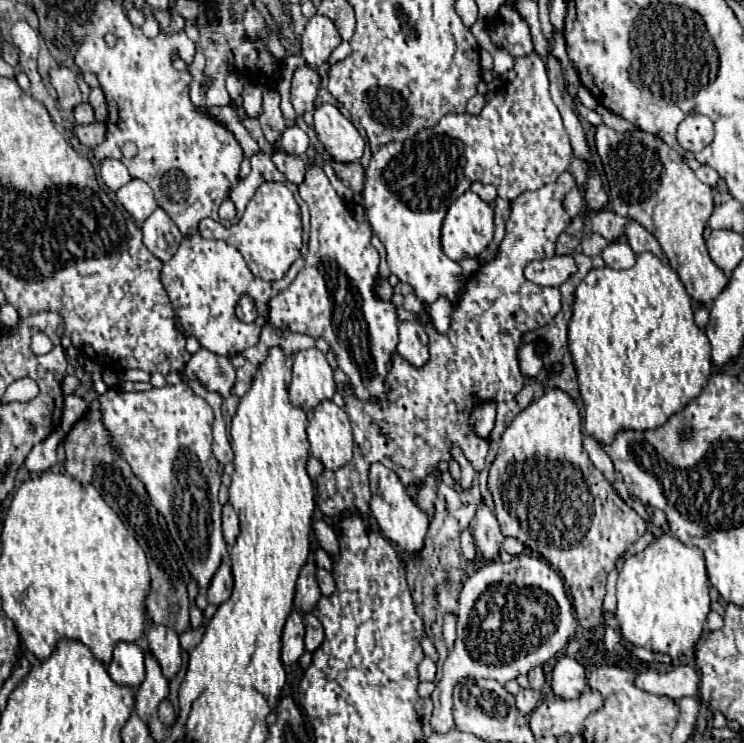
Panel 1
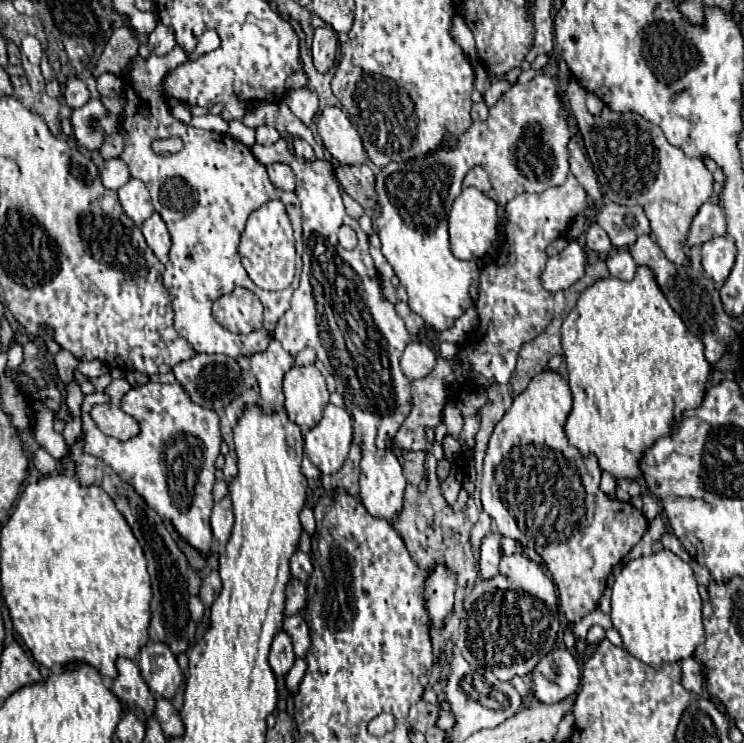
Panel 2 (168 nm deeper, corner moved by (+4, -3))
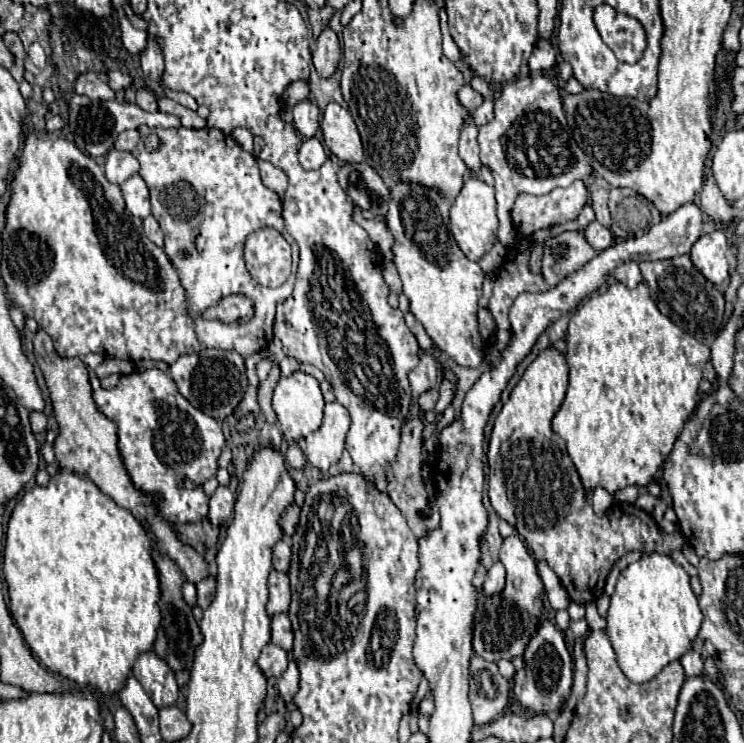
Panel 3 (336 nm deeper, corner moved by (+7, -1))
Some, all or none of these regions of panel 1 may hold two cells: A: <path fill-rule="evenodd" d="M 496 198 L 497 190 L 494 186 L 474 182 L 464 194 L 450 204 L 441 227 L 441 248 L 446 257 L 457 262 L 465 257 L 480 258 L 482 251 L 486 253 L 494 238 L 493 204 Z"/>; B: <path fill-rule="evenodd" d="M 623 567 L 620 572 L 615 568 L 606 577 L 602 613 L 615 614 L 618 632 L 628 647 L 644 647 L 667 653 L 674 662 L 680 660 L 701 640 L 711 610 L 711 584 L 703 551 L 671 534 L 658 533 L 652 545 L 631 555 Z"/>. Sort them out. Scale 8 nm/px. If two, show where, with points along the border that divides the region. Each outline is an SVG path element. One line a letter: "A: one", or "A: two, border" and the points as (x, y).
A: two, border (469, 187), (480, 197), (492, 206)
B: two, border (619, 572), (615, 584), (617, 602), (615, 613)

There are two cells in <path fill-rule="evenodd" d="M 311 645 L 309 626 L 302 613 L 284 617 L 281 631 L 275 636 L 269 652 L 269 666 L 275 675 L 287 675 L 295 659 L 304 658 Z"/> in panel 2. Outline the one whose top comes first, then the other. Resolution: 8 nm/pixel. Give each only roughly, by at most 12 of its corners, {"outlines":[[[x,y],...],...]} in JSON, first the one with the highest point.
{"outlines":[[[302,613],[284,617],[281,631],[292,639],[296,657],[304,658],[311,645]],[[279,631],[271,644],[269,666],[287,675],[297,657],[292,639]]]}

